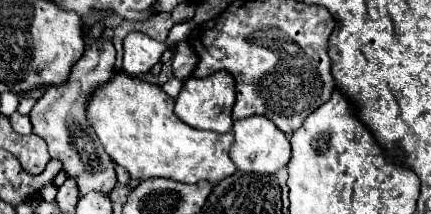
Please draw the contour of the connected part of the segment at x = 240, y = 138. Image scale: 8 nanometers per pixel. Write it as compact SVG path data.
M252 116L250 120L234 122L234 144L230 148L230 158L242 172L256 172L256 174L274 174L284 168L290 160L290 142L286 134L266 116Z

